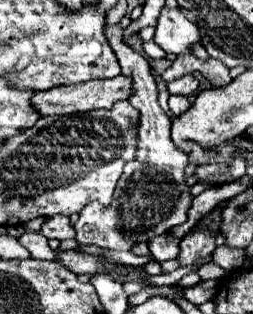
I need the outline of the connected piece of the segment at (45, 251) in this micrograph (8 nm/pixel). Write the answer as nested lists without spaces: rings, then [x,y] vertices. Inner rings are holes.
[[[34,238],[34,242],[20,242],[36,259],[46,259],[46,261],[54,261],[56,251],[52,251],[48,245],[48,239]]]

